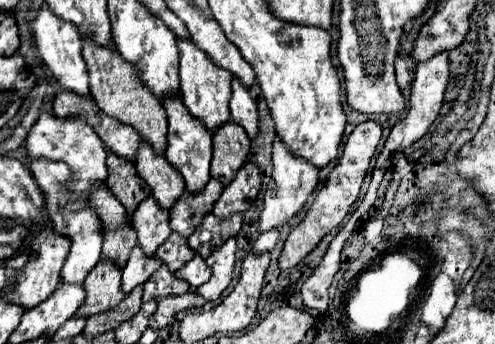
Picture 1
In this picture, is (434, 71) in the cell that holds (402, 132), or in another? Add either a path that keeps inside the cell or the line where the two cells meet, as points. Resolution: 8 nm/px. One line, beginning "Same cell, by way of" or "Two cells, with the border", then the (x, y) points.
Same cell, by way of (425, 103)

